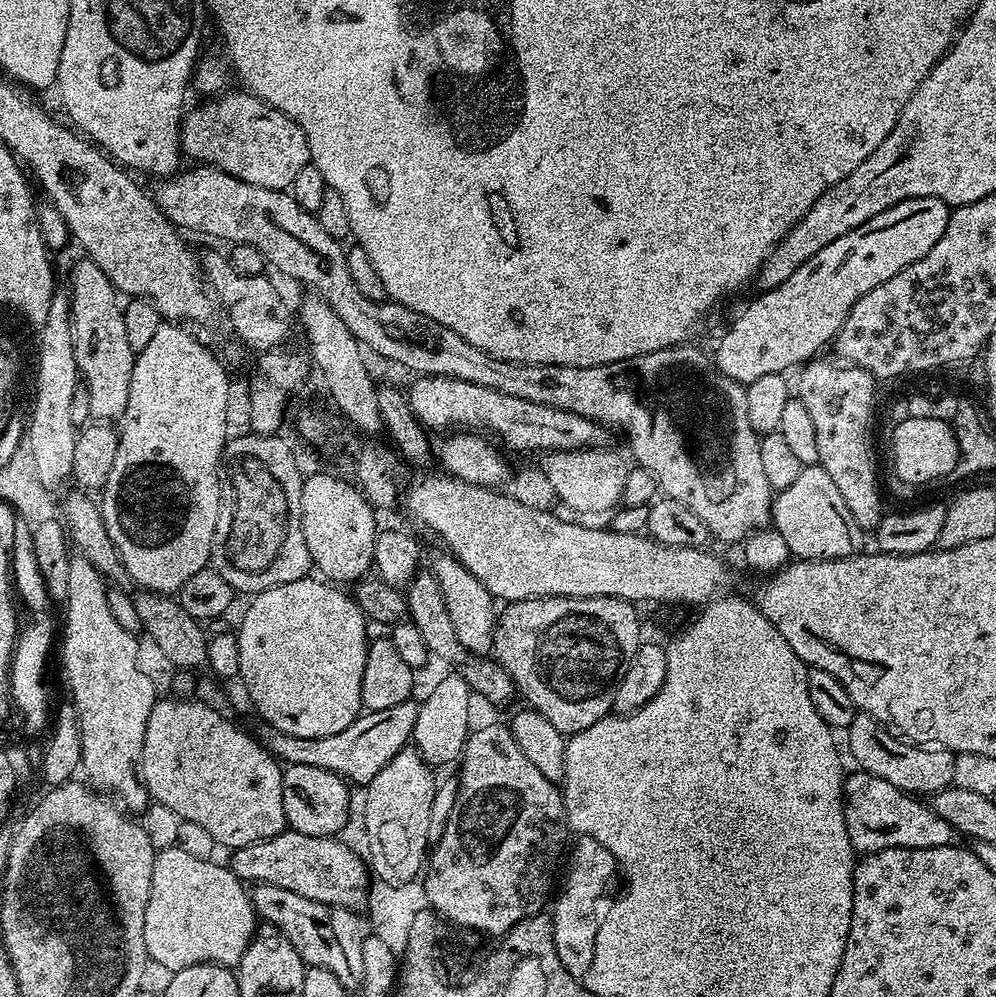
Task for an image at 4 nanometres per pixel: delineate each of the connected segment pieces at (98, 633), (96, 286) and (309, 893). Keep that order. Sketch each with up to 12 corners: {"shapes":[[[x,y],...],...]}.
{"shapes":[[[72,555],[64,672],[83,775],[136,813],[155,682]],[[95,260],[72,268],[72,337],[90,417],[116,422],[136,353]],[[285,830],[233,874],[360,910],[369,865],[340,838]]]}

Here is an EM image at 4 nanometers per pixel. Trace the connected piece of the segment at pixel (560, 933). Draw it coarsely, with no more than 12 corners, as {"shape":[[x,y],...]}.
{"shape":[[597,839],[566,856],[551,917],[555,952],[577,978],[593,966],[596,904],[618,876]]}

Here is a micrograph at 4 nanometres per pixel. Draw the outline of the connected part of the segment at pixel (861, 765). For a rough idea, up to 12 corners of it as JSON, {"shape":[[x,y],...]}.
{"shape":[[873,716],[846,729],[861,772],[928,798],[953,787],[956,756]]}

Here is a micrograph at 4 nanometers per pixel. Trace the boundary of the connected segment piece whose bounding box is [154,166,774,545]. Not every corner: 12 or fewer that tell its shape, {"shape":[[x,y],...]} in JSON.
{"shape":[[163,177],[181,230],[262,250],[365,349],[621,428],[709,533],[769,527],[745,385],[692,342],[516,364],[371,300],[291,191]]}

